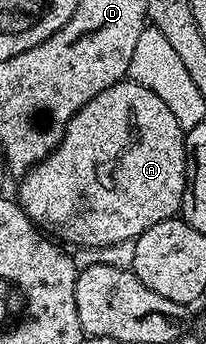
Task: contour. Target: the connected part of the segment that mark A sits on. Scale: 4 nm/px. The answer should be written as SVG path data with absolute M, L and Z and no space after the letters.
M125 78L119 84L102 90L102 94L98 94L90 102L86 102L86 106L82 106L82 110L78 110L78 114L74 114L74 118L70 118L59 146L45 160L39 160L36 165L19 177L20 196L18 195L18 203L26 215L35 222L37 228L65 245L77 244L76 248L80 250L85 248L100 249L114 243L135 241L136 237L142 235L146 230L150 230L150 226L158 226L158 222L173 219L180 211L184 191L188 185L188 155L184 145L185 131L178 122L178 118L174 118L170 106L166 106L166 102L162 102L162 98L158 98L158 94L146 90L146 86L138 86L132 80Z

